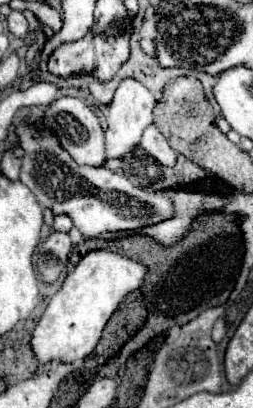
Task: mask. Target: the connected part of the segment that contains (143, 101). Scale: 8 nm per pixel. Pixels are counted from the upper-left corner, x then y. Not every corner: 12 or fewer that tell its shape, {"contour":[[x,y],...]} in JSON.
{"contour":[[124,79],[106,107],[110,159],[140,145],[154,93]]}

